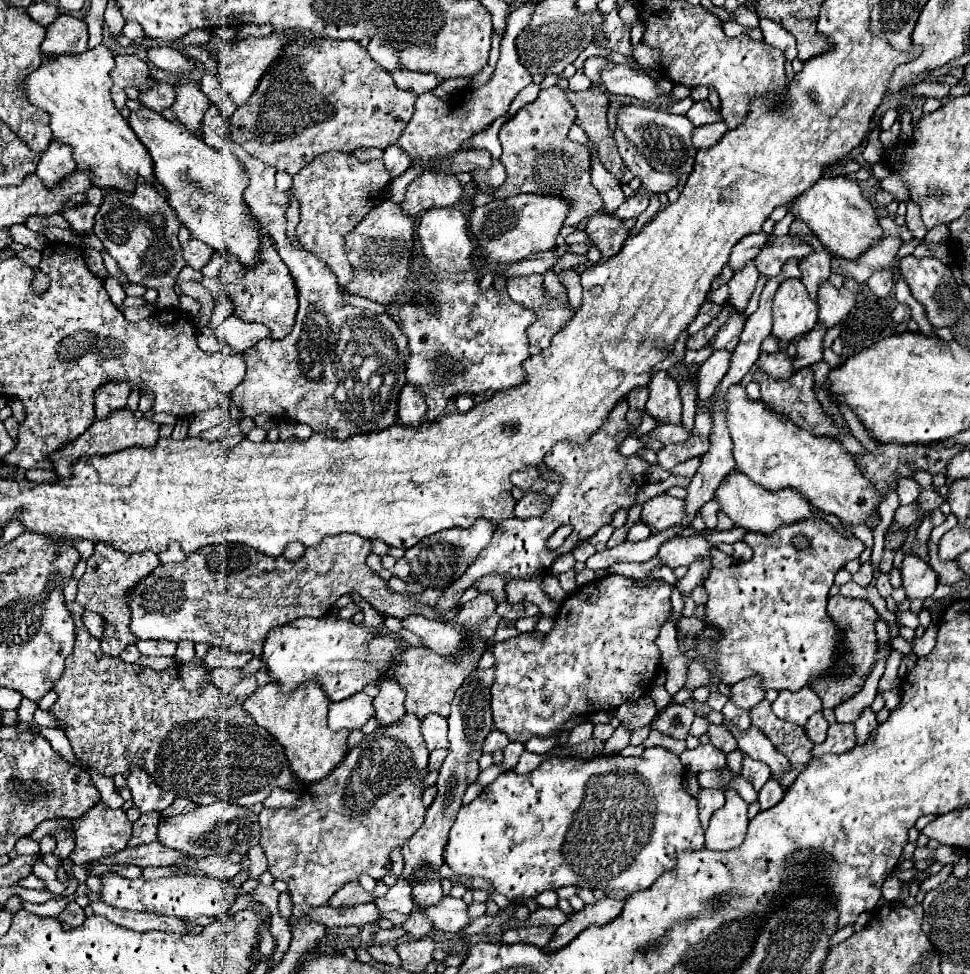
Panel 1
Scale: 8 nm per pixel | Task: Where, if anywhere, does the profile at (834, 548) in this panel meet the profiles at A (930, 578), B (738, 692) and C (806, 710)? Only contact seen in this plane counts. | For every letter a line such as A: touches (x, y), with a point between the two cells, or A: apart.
A: apart
B: touches (748, 677)
C: touches (795, 691)

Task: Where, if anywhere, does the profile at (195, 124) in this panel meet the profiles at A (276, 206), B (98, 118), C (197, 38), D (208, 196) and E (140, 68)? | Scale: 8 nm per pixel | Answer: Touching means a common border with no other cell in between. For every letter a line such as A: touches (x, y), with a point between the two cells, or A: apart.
A: touches (203, 119)
B: apart
C: apart
D: touches (188, 129)
E: apart

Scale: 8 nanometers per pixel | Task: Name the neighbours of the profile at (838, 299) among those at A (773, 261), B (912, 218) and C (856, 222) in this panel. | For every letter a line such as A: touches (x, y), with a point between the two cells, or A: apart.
A: apart
B: apart
C: apart

